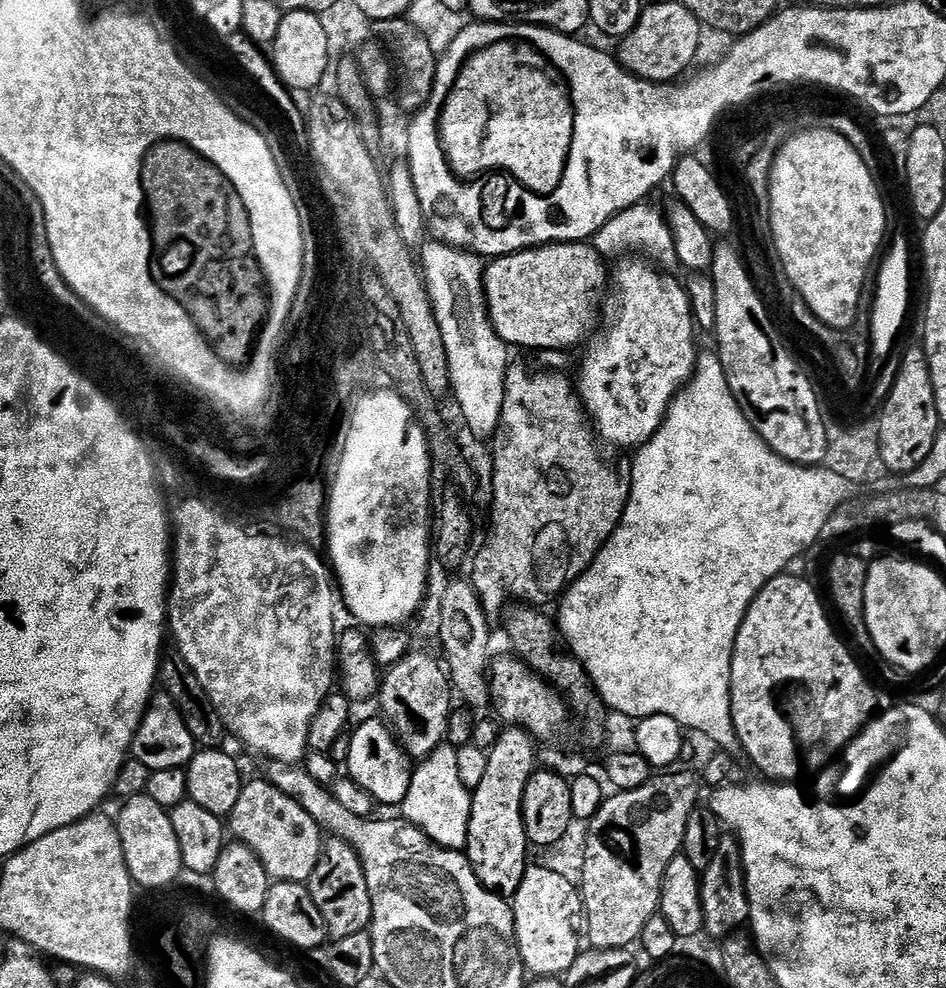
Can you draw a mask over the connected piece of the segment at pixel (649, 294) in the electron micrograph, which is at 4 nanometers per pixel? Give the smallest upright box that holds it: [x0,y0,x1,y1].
[578,258,698,450]

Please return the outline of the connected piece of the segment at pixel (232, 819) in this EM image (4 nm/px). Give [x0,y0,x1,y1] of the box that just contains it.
[226,779,322,882]

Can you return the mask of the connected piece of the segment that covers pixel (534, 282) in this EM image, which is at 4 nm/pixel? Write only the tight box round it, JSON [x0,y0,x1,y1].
[482,242,602,348]

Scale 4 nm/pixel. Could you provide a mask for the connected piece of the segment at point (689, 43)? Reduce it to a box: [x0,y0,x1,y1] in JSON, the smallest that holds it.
[618,2,700,84]

